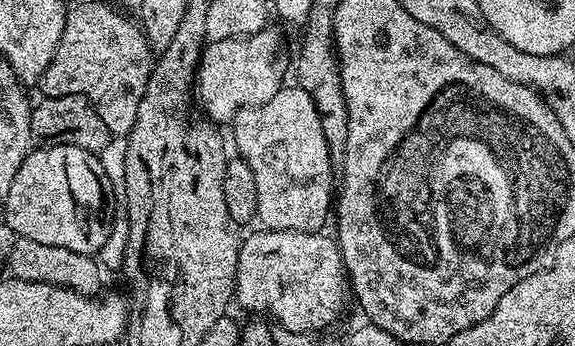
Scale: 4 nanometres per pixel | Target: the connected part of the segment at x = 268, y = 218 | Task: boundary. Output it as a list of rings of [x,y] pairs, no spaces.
[[[294,84],[284,85],[277,92],[277,96],[273,96],[273,100],[265,100],[265,104],[260,106],[250,106],[244,110],[240,110],[233,119],[233,127],[235,126],[235,146],[238,157],[245,160],[245,164],[249,164],[249,169],[253,172],[253,181],[257,183],[257,222],[264,230],[288,230],[289,232],[309,232],[310,234],[318,234],[324,229],[323,225],[327,222],[327,217],[333,214],[333,187],[337,182],[337,174],[333,169],[331,161],[331,153],[327,147],[325,140],[325,132],[321,132],[321,116],[317,116],[317,108],[313,104],[313,100],[309,96],[309,92],[302,90],[300,86]]]

